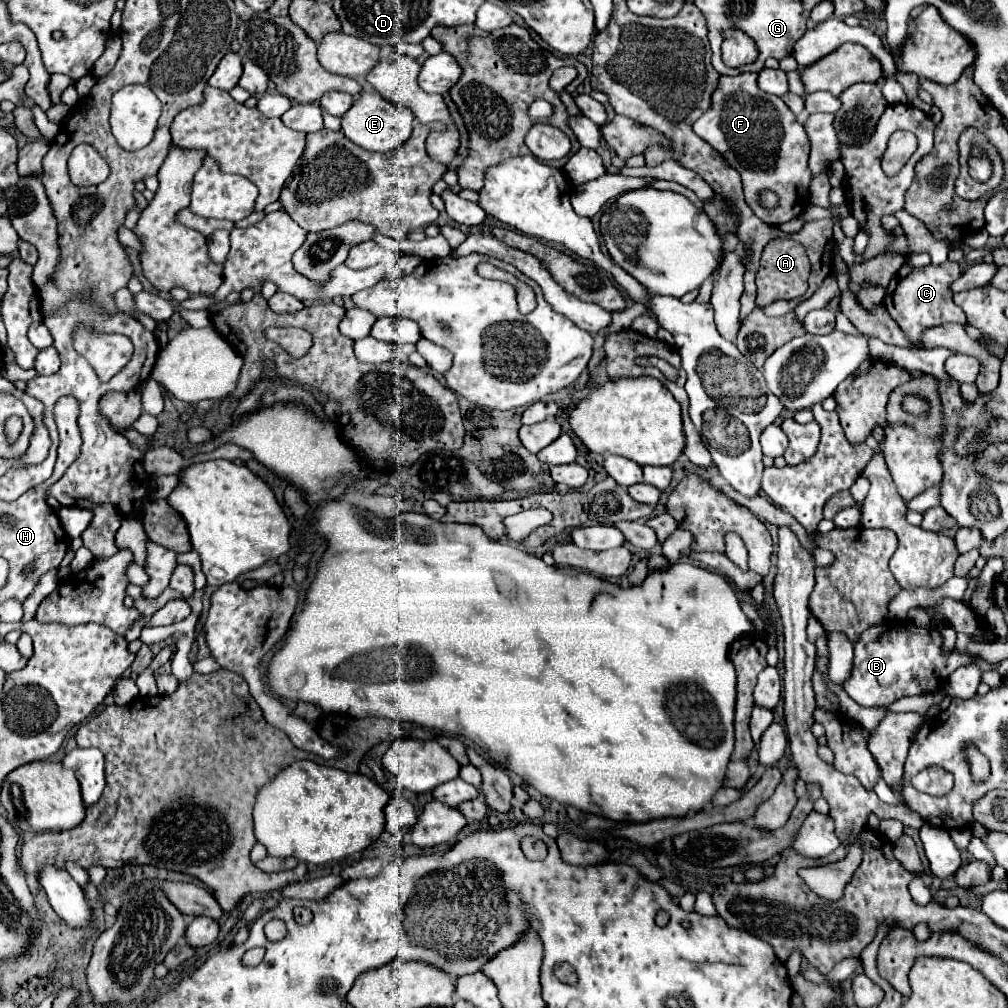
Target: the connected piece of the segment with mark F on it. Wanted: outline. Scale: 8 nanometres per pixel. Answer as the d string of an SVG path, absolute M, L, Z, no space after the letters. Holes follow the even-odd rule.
M757 73L719 77L717 89L711 97L711 107L693 123L693 131L715 151L719 151L733 169L739 171L743 179L745 201L761 221L781 225L799 217L809 205L811 171L807 167L807 133L777 95L763 93L757 87ZM759 189L775 191L781 199L779 207L771 211L759 207Z

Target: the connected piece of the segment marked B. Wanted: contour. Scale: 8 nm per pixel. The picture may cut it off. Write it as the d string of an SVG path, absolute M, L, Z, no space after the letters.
M883 623L883 625L873 625L869 627L861 639L855 643L855 669L851 679L845 683L847 695L857 701L863 707L873 707L873 705L891 705L893 701L905 697L905 695L925 695L925 693L935 693L943 687L951 671L961 667L963 663L969 663L973 657L961 655L953 651L951 655L943 655L941 651L941 635L935 629L925 629L917 627L913 623Z

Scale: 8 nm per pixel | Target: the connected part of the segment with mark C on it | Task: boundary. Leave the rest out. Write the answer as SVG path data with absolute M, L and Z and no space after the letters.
M945 261L943 265L927 265L921 269L903 267L889 283L885 295L885 307L889 315L897 321L897 325L907 333L907 337L917 343L921 333L927 327L941 325L941 323L965 323L965 313L953 303L953 295L949 293L949 283L959 277L959 263Z

